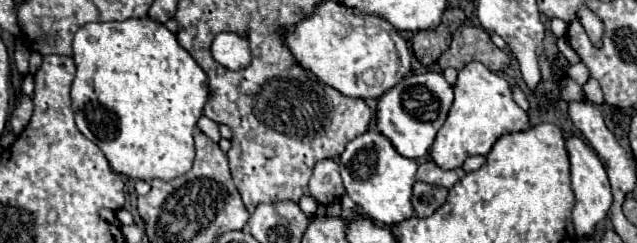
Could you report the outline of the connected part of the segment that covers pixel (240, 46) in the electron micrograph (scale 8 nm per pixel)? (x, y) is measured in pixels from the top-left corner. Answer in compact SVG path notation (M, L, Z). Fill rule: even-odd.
M217 34L211 44L211 54L227 70L240 70L250 64L247 46L247 40L239 38L237 34Z

